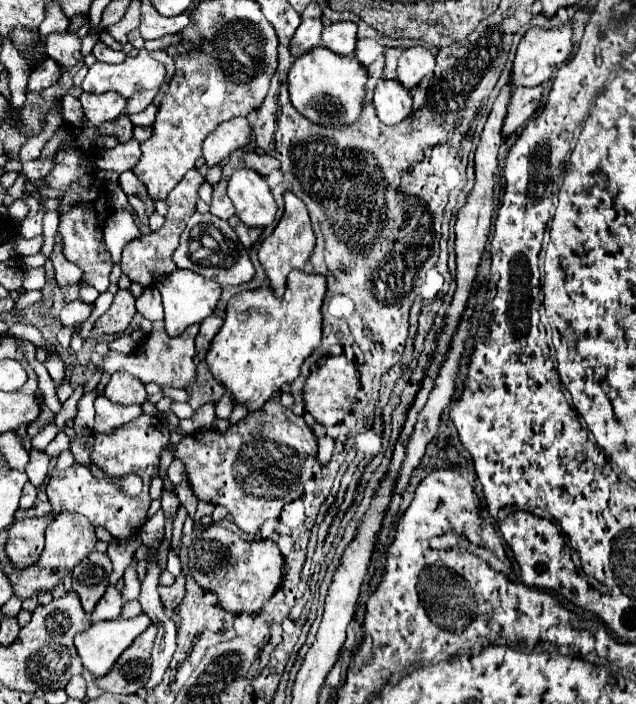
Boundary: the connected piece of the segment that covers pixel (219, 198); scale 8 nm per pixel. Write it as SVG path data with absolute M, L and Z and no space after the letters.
M225 176L213 186L213 202L209 206L209 212L223 220L229 220L229 216L235 214L235 208L227 196L227 178Z

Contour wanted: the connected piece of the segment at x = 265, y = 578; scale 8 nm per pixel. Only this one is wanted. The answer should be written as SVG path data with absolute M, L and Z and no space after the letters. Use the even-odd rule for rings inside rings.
M211 524L187 544L189 574L205 590L219 598L219 606L231 614L257 614L261 606L277 592L281 580L283 556L271 540L243 540L235 532Z

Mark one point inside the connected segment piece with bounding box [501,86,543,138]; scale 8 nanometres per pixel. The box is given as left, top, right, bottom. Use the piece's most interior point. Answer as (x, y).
(524, 102)

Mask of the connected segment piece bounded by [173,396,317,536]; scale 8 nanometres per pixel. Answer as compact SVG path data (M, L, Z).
M273 396L259 416L245 416L225 432L197 430L195 434L185 436L173 452L173 456L185 464L187 478L197 500L225 506L233 516L233 522L249 536L255 536L265 520L277 518L285 504L301 498L303 484L313 476L311 468L317 462L317 438L305 424L303 416L293 414L289 408L279 404L279 396Z

